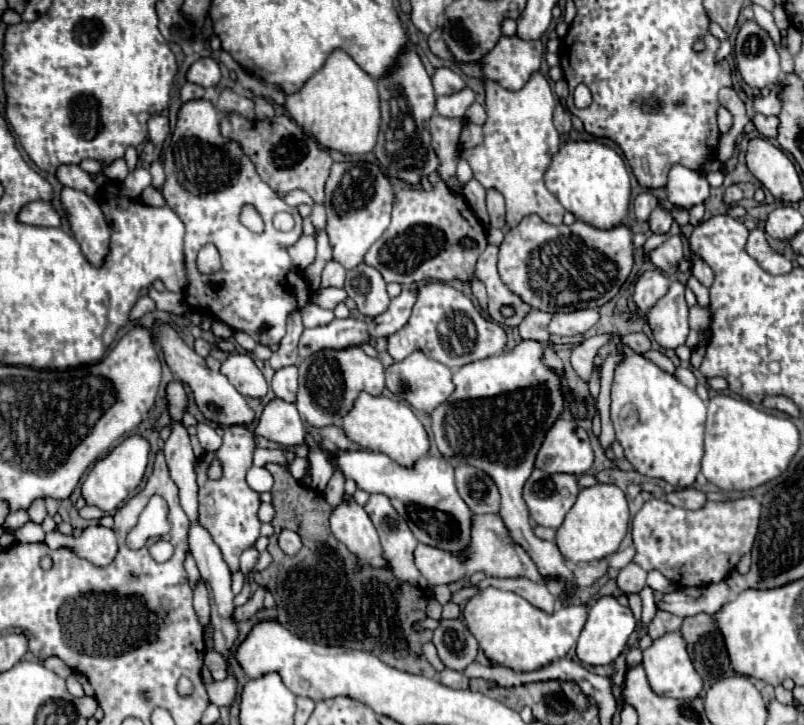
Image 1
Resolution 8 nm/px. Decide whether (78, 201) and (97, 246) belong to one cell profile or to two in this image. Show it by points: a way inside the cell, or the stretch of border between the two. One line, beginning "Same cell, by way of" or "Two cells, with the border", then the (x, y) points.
Same cell, by way of (88, 224)

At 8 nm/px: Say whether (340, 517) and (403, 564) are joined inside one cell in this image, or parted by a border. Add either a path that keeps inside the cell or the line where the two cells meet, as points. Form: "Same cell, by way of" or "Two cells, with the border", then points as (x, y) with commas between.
Two cells, with the border (363, 505), (373, 526), (377, 529), (383, 558), (386, 560), (387, 567)

